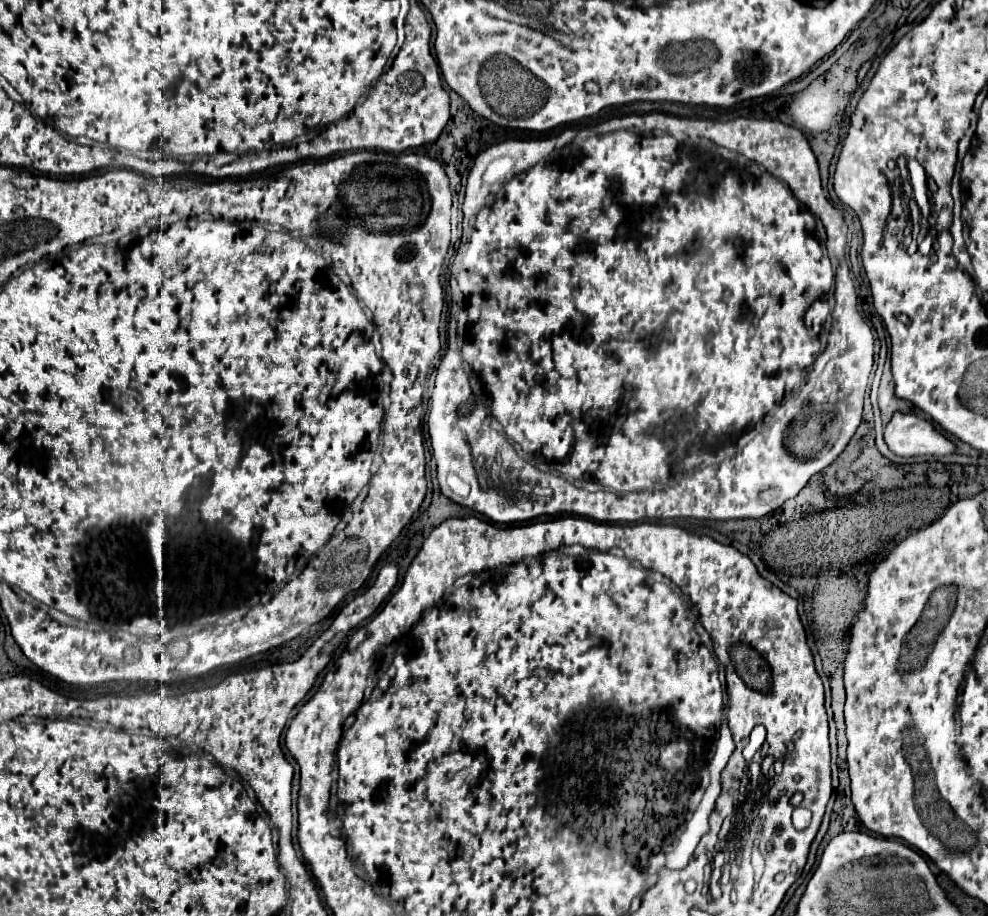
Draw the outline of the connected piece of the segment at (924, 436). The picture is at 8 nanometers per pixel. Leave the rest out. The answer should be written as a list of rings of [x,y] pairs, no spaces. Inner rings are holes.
[[[897,412],[889,426],[885,426],[885,432],[887,446],[897,456],[941,456],[955,452],[955,446],[943,434],[939,434],[929,420],[921,420],[915,414]]]

